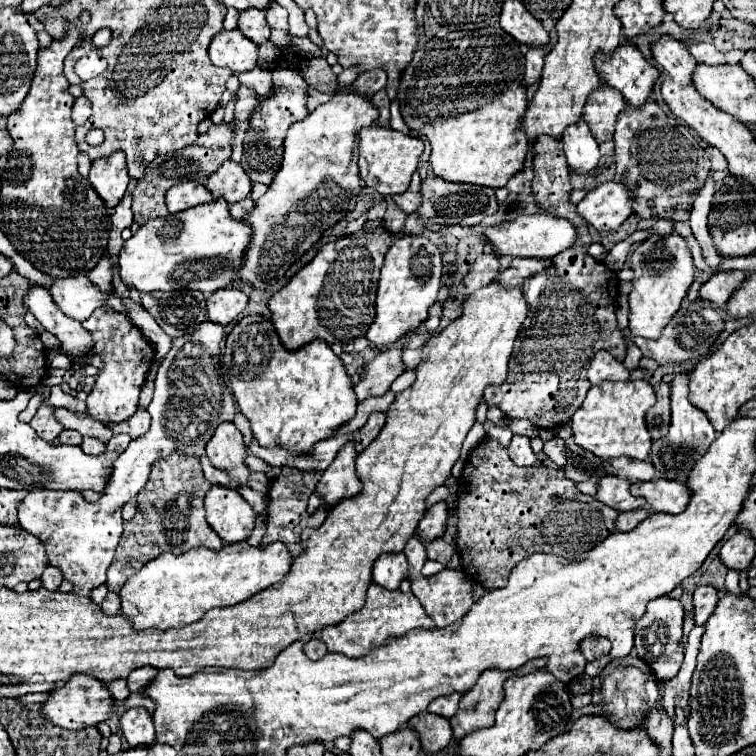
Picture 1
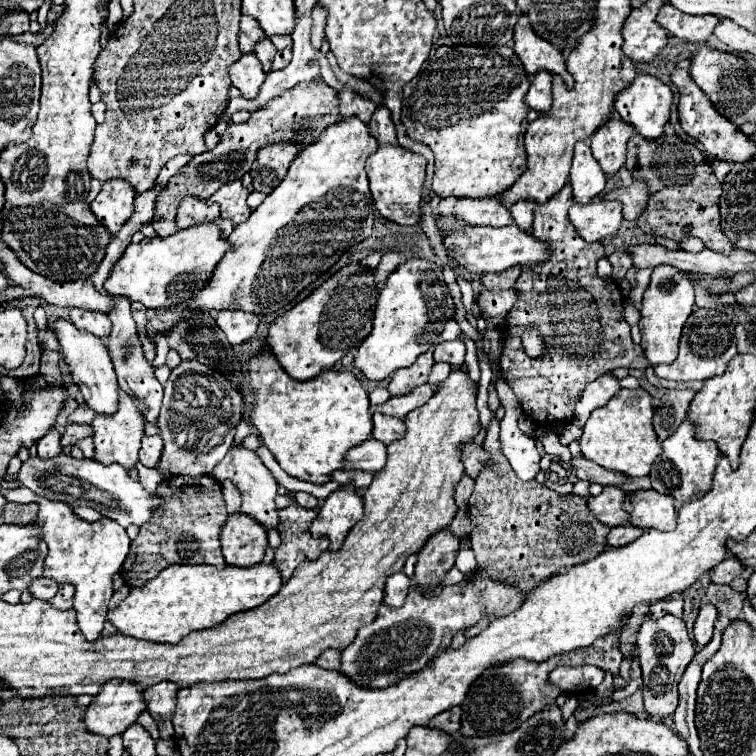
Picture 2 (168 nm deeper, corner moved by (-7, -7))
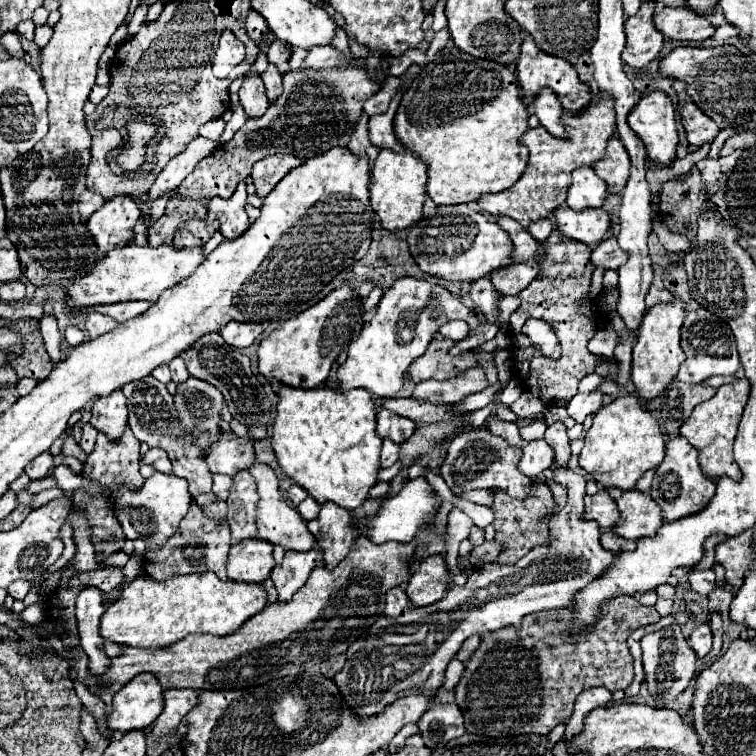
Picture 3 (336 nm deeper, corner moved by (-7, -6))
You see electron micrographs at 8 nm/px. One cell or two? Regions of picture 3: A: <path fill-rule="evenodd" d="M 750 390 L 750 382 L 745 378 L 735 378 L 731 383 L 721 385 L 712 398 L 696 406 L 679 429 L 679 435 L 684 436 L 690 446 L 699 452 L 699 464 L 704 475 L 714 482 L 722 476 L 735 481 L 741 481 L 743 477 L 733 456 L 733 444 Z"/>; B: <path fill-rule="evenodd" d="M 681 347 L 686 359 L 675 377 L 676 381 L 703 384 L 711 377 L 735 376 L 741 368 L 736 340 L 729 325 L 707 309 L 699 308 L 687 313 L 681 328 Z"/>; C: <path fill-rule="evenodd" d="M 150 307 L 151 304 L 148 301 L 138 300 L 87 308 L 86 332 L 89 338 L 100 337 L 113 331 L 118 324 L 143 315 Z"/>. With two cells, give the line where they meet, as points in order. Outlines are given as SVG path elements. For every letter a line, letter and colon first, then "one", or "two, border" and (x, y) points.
A: one
B: one
C: two, border (87, 312), (94, 309), (108, 314), (118, 323)

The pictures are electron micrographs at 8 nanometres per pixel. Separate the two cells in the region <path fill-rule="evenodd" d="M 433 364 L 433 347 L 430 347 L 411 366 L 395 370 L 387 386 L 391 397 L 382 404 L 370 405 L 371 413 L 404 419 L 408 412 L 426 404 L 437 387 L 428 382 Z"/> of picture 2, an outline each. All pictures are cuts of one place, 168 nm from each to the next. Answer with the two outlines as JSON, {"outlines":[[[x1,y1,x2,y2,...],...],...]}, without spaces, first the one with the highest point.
{"outlines":[[[433,347,416,358,411,366,400,368,390,375,388,392,391,396,400,396,412,392,414,388,427,384,430,371,435,364,433,360]],[[427,382,414,388,412,392,400,396,391,396,382,404,370,405,371,413,381,413,387,416,404,419,408,412,423,406,430,400,437,385]]]}

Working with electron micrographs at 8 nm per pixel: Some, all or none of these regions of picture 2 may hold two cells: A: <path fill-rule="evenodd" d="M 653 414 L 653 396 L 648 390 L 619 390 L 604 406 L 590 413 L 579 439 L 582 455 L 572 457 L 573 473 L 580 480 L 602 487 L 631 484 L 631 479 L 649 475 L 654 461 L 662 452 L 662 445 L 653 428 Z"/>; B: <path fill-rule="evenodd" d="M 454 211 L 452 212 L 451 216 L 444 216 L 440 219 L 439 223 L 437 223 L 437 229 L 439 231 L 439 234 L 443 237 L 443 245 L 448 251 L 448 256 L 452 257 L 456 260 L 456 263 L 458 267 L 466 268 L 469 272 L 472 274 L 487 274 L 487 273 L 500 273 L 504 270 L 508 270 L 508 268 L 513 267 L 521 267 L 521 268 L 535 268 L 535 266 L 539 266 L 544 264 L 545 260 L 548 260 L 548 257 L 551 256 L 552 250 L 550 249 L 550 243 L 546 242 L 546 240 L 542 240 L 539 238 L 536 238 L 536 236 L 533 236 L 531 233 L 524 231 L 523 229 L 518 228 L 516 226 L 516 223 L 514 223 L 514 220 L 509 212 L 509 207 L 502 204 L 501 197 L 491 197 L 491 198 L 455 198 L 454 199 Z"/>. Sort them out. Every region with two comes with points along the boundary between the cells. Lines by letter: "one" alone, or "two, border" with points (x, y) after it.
A: two, border (582, 455), (602, 467), (623, 473), (630, 479)
B: two, border (451, 215), (473, 226), (501, 226), (513, 223)

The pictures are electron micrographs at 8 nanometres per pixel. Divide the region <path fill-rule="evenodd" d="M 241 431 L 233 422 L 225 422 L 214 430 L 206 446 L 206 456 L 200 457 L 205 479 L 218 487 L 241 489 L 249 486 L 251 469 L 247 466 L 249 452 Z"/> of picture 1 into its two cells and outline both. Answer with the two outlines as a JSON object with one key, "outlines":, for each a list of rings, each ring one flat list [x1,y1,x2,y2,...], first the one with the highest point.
{"outlines":[[[233,422,222,423,214,430,213,438,206,446,209,463,227,472,231,486,236,490,249,486,252,472,246,463,249,452,241,434]],[[207,456,200,457,200,463,203,468,205,479,212,485,218,485,218,487,230,487,230,477,227,472,222,469,215,468,212,463,209,463]]]}

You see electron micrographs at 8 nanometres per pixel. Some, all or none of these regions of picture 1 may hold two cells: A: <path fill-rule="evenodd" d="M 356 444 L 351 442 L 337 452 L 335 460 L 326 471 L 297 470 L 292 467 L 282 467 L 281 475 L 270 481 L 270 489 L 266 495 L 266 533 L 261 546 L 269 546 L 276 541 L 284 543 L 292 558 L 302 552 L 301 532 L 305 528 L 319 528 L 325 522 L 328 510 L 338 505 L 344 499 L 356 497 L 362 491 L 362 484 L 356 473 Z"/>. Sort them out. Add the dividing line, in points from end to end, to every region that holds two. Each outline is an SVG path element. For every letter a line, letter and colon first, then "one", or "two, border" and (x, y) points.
A: two, border (321, 475), (308, 498), (307, 510), (311, 513), (319, 506), (327, 510)

